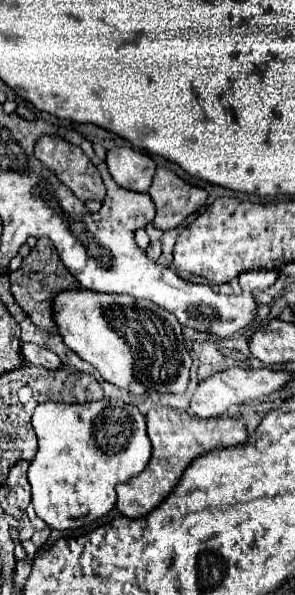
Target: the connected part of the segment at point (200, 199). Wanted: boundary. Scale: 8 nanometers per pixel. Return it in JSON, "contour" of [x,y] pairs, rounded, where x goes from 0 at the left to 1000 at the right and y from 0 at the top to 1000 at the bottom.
{"contour":[[[542,281],[508,314],[508,331],[529,345],[522,382],[542,388],[597,385],[685,345],[698,345],[705,324],[617,304],[590,287]]]}

